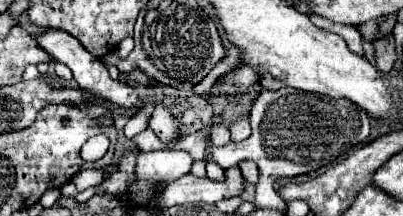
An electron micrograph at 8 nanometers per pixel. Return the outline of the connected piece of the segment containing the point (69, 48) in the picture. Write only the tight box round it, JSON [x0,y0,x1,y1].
[36,30,142,110]

